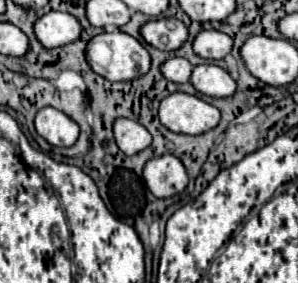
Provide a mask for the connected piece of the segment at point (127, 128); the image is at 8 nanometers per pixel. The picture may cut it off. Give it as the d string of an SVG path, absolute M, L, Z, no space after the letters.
M118 118L116 120L116 124L114 124L114 136L116 136L118 148L126 156L134 156L134 154L146 150L152 144L150 132L140 122L128 120L128 118Z

